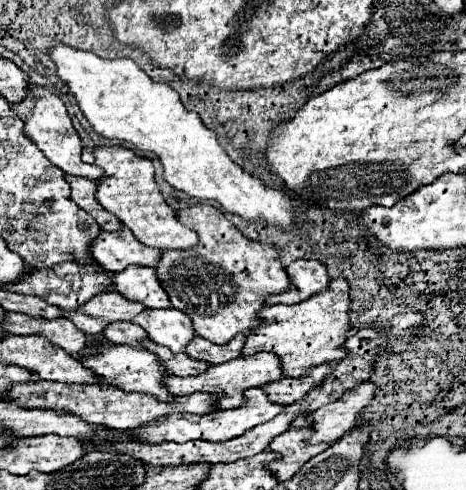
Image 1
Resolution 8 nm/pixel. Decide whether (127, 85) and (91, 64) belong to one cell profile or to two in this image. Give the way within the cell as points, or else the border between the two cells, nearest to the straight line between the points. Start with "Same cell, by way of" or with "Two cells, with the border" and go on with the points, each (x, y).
Same cell, by way of (119, 81)

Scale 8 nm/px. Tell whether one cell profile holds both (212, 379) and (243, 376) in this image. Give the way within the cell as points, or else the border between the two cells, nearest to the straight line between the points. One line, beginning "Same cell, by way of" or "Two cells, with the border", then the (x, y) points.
Same cell, by way of (227, 376)

